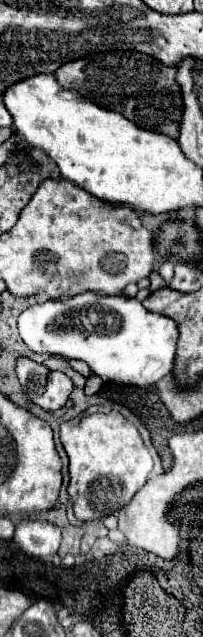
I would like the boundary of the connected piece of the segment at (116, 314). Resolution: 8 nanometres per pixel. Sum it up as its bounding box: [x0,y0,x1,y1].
[18,293,178,387]

